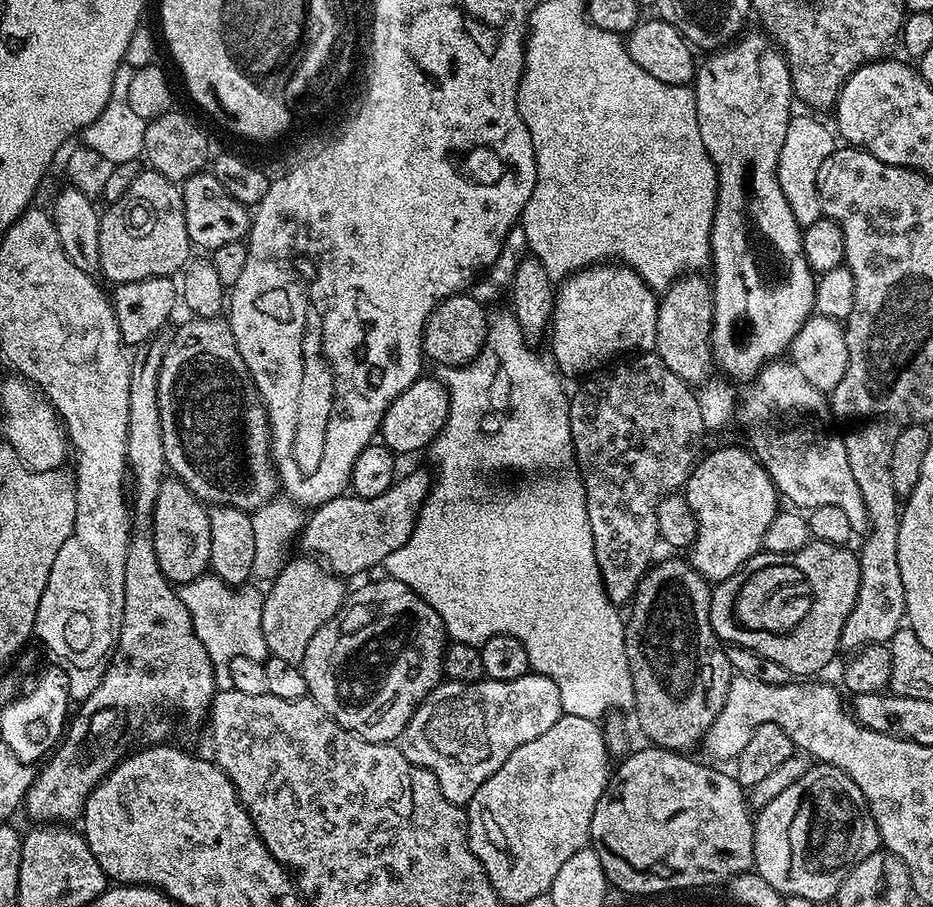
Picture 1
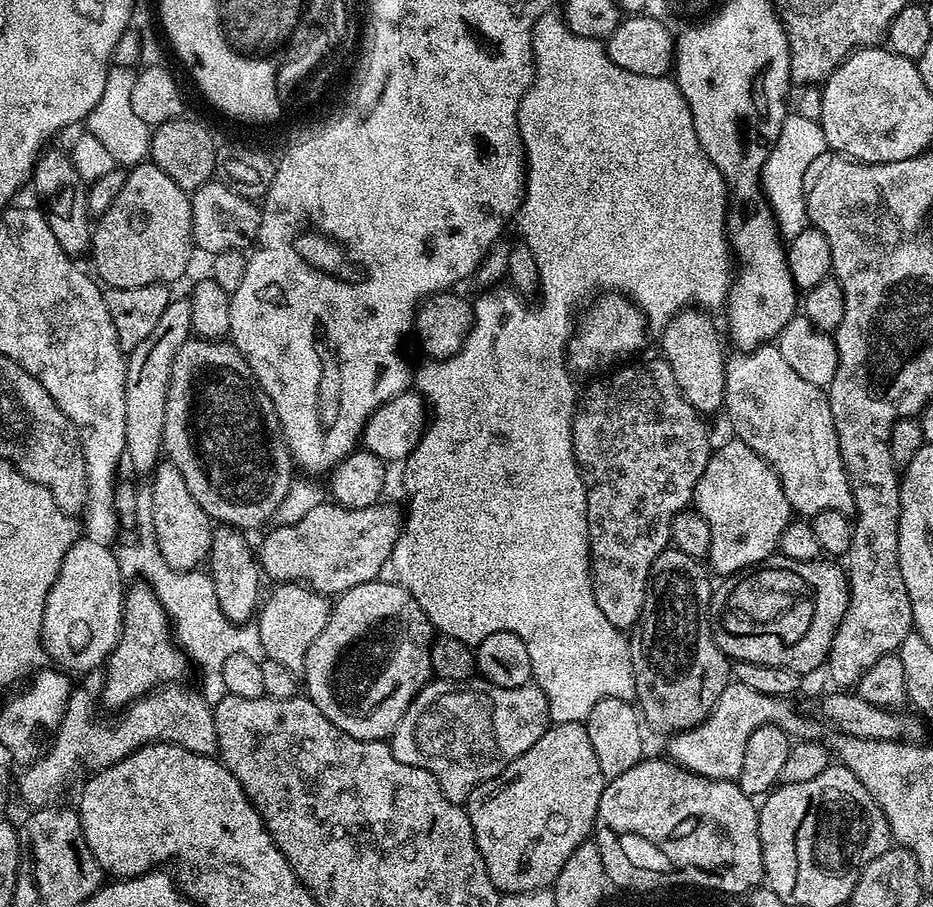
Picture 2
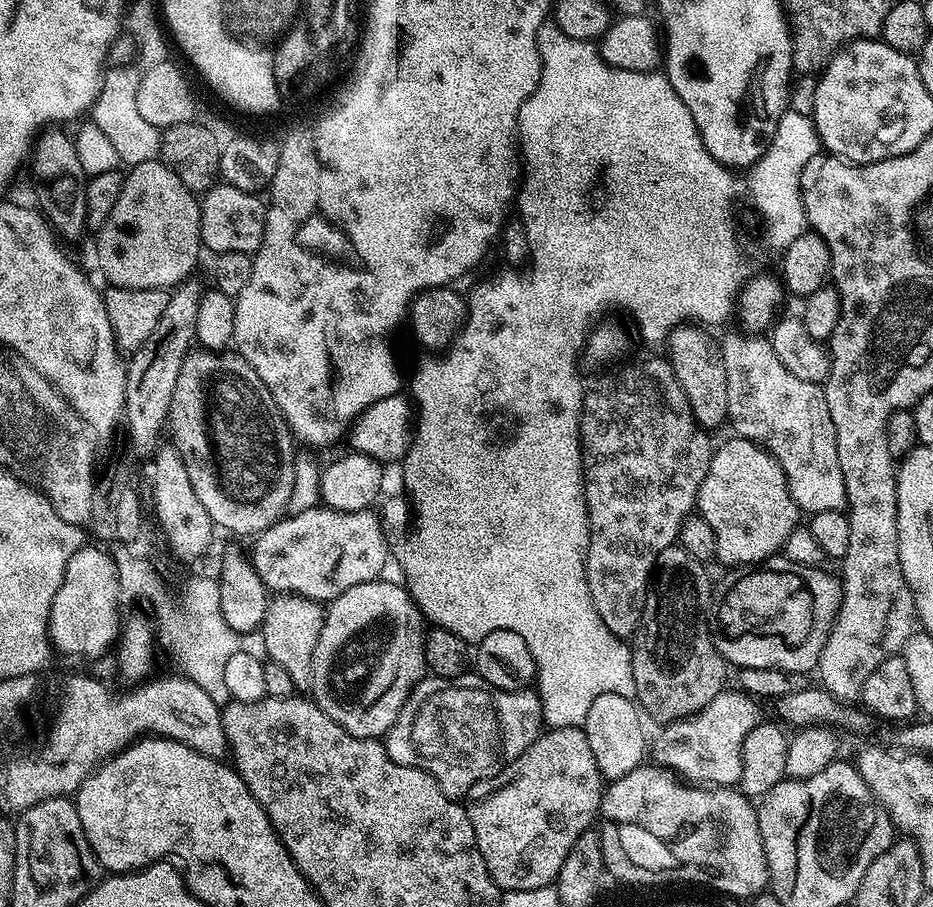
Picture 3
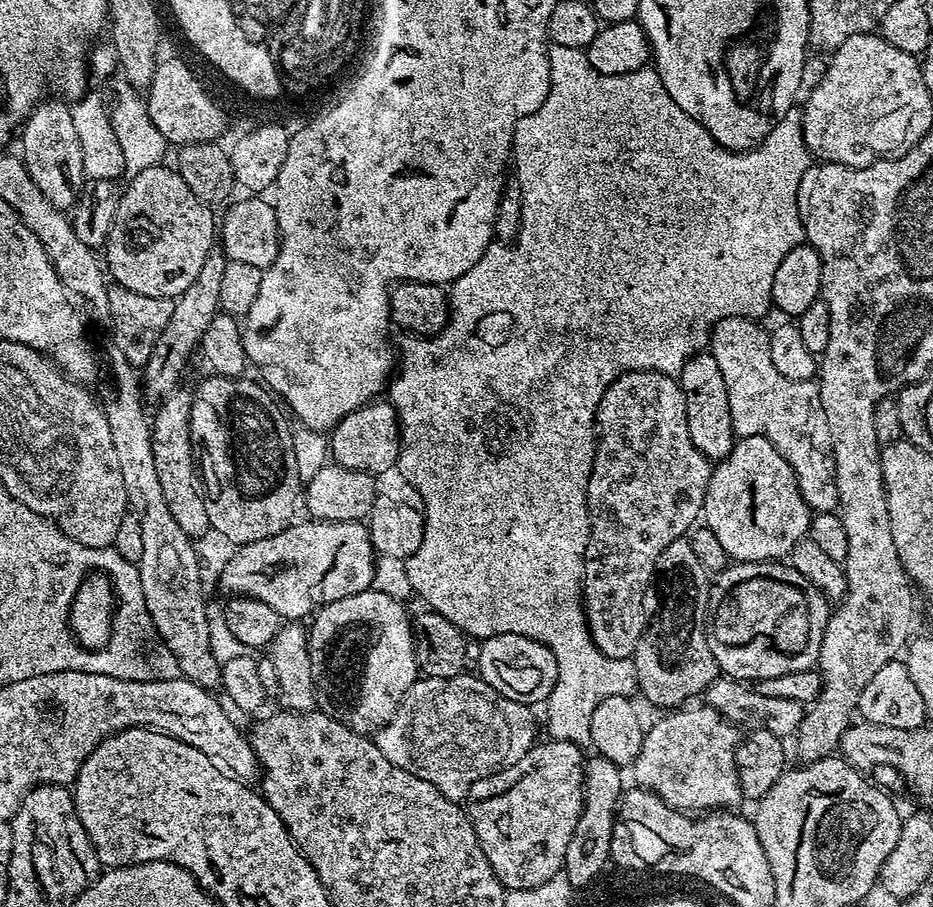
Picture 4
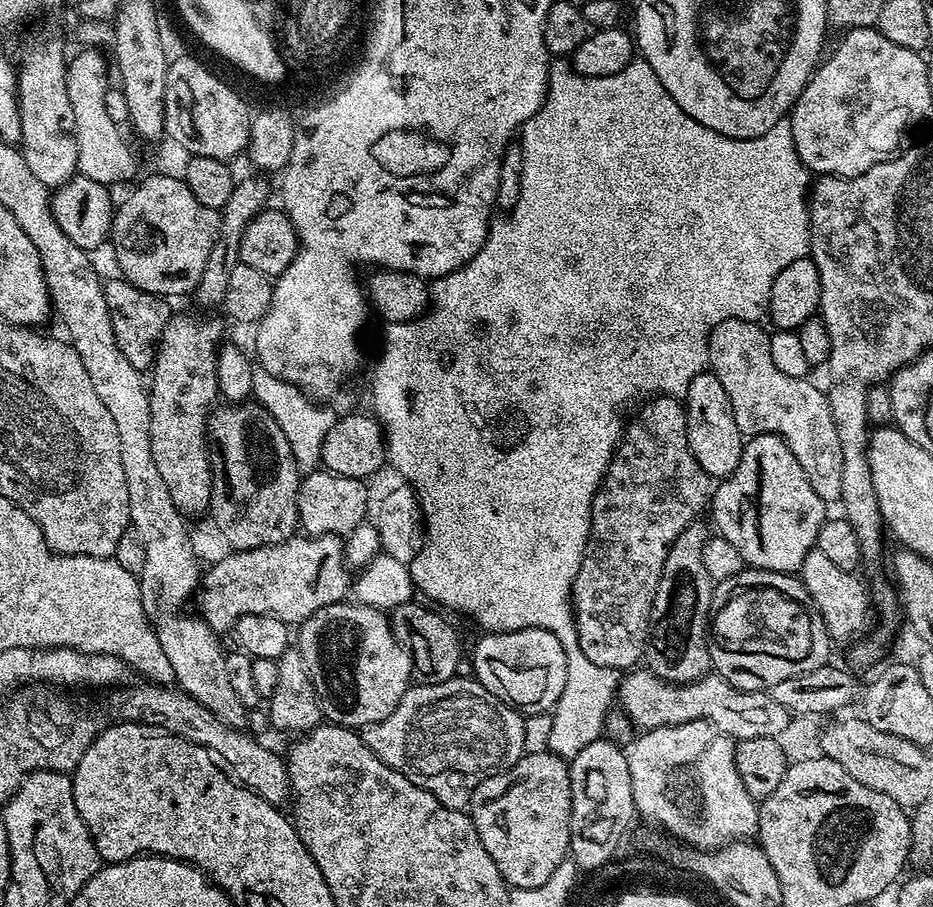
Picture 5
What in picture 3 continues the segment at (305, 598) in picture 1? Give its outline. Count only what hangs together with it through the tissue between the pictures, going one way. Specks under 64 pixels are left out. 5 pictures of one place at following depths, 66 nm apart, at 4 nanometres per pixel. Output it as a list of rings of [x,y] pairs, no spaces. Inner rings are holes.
[[[280,596],[276,599],[273,599],[271,603],[269,603],[268,613],[266,614],[266,618],[264,619],[264,623],[262,625],[262,633],[264,632],[264,644],[262,640],[262,652],[263,648],[265,652],[263,652],[263,655],[267,657],[271,663],[282,666],[282,670],[286,670],[286,674],[290,674],[290,682],[292,683],[293,689],[295,689],[295,691],[300,694],[307,693],[312,687],[312,663],[314,662],[314,646],[318,646],[318,634],[322,634],[322,626],[324,625],[324,613],[325,609],[321,607],[317,601],[306,600],[300,597]]]

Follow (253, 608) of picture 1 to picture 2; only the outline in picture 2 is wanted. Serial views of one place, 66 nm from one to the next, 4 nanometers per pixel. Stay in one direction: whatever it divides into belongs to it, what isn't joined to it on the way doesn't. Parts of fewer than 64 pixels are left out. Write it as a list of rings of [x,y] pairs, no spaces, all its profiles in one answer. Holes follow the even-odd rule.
[[[136,548],[136,564],[140,564],[144,572],[148,572],[144,580],[152,576],[150,586],[167,609],[169,617],[176,618],[184,613],[185,632],[200,635],[198,658],[200,672],[204,675],[202,695],[208,703],[215,706],[220,701],[221,695],[226,693],[226,681],[222,678],[222,665],[226,662],[226,658],[230,658],[230,654],[239,652],[253,654],[260,652],[260,635],[255,623],[236,624],[233,620],[228,620],[226,614],[222,612],[222,606],[218,604],[218,594],[207,571],[176,572],[165,562],[161,553],[148,552],[148,548]]]

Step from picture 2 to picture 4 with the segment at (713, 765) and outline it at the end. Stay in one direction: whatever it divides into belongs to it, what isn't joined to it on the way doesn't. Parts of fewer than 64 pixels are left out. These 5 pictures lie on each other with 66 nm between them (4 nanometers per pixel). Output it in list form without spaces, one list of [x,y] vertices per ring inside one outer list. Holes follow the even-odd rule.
[[[684,706],[669,711],[656,725],[645,731],[644,741],[638,756],[630,765],[630,772],[636,775],[635,783],[641,788],[663,798],[672,808],[689,814],[707,814],[713,810],[728,810],[738,800],[738,774],[736,773],[736,745],[742,736],[737,725],[727,720],[713,708]]]

